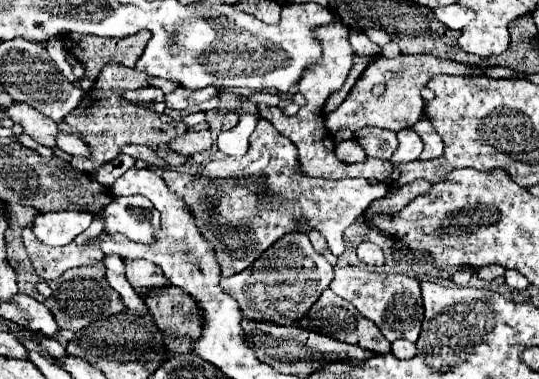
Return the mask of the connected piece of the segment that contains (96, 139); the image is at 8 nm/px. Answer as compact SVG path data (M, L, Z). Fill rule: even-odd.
M116 63L104 65L104 69L96 77L92 89L86 91L82 103L64 119L66 125L70 125L72 129L80 131L84 143L90 149L90 157L86 157L86 159L72 157L70 159L70 165L74 169L92 173L100 165L104 165L104 163L112 161L114 157L118 157L120 149L124 145L128 145L128 143L148 145L150 149L154 149L160 157L164 157L174 167L178 167L178 165L184 163L184 157L180 157L180 155L176 155L176 153L172 153L168 149L168 145L170 145L170 141L174 137L180 137L180 133L184 135L184 123L172 123L164 131L152 131L152 133L148 133L148 109L122 97L122 93L136 91L136 89L142 89L142 87L150 87L150 75L148 73L140 73L134 67L122 67L122 65L116 65Z

